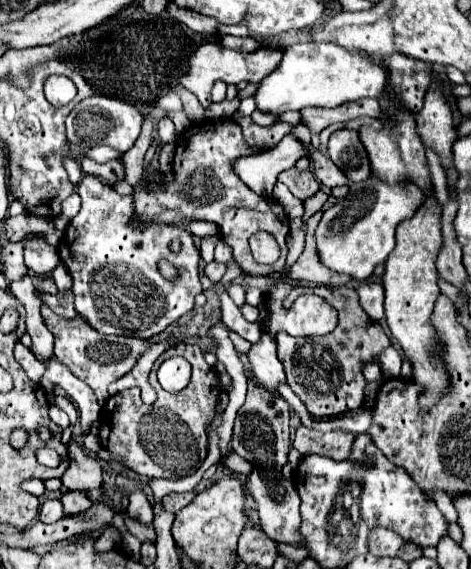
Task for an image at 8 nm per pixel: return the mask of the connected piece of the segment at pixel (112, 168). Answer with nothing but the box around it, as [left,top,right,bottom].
[82,158,124,182]

